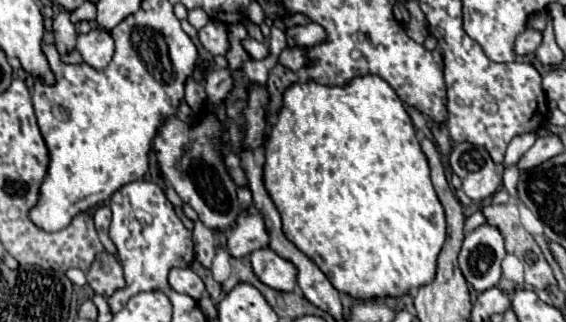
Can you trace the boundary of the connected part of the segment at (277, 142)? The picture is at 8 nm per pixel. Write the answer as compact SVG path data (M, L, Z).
M358 76L344 86L322 86L314 80L292 84L282 98L282 108L278 112L278 122L272 126L270 144L266 142L266 164L264 164L264 186L276 204L282 216L282 228L286 238L304 252L334 284L336 290L346 292L358 300L366 298L382 298L382 296L402 296L412 288L430 284L436 276L436 258L446 240L446 220L444 208L440 208L440 200L432 188L428 160L420 148L416 138L416 128L404 108L404 102L396 96L392 86L380 76Z

